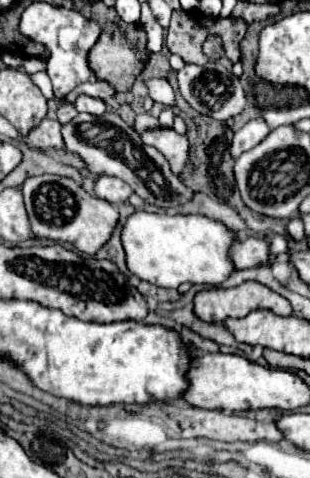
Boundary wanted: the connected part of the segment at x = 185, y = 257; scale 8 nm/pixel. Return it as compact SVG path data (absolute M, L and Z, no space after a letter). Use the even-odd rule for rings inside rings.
M132 213L122 227L122 247L128 271L140 281L156 287L178 287L182 283L220 285L234 265L228 259L228 247L236 235L222 223L202 215L164 215L164 213Z

